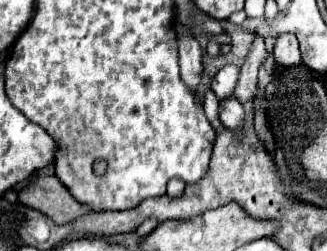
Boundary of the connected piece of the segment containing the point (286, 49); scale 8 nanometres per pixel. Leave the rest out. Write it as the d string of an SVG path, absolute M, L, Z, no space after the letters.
M280 34L274 46L274 58L282 66L298 66L302 62L294 34Z

